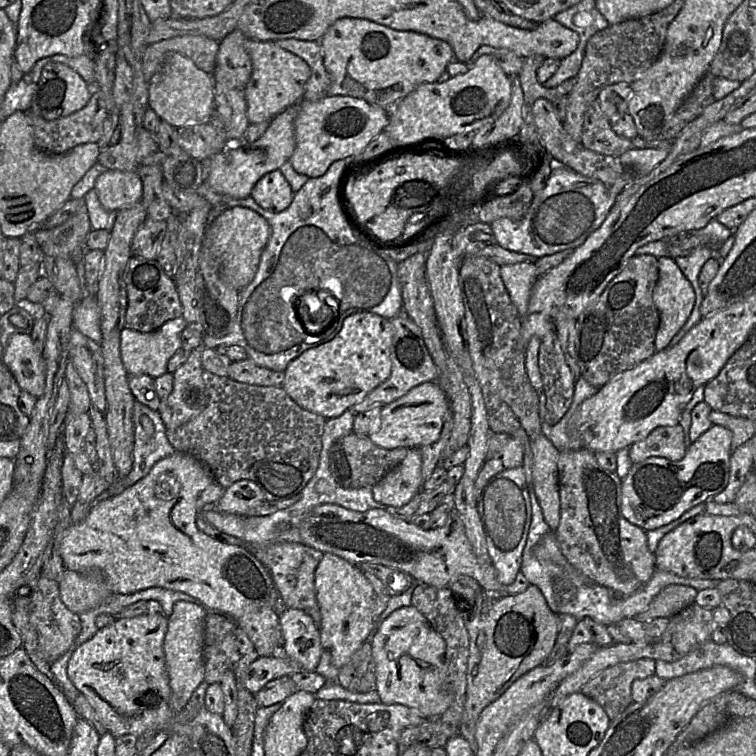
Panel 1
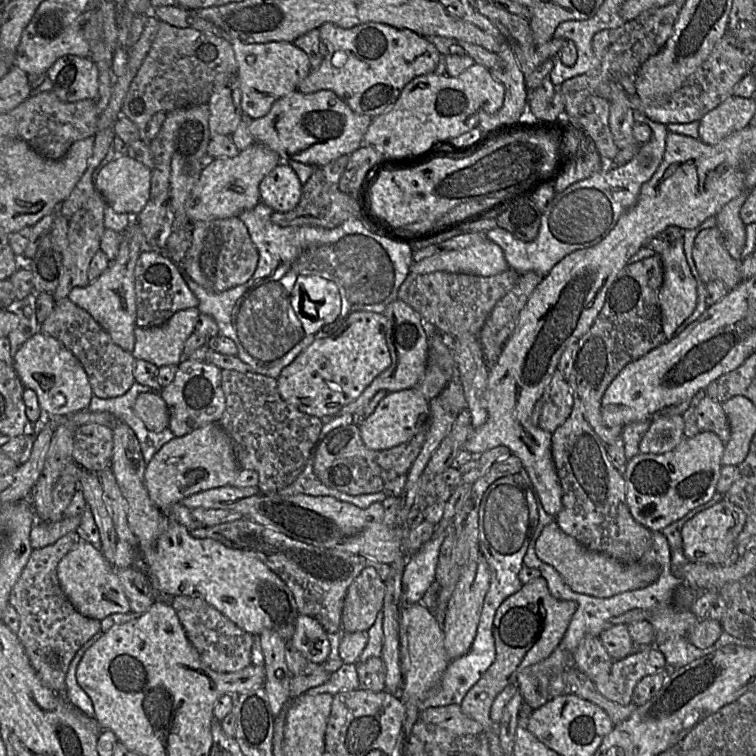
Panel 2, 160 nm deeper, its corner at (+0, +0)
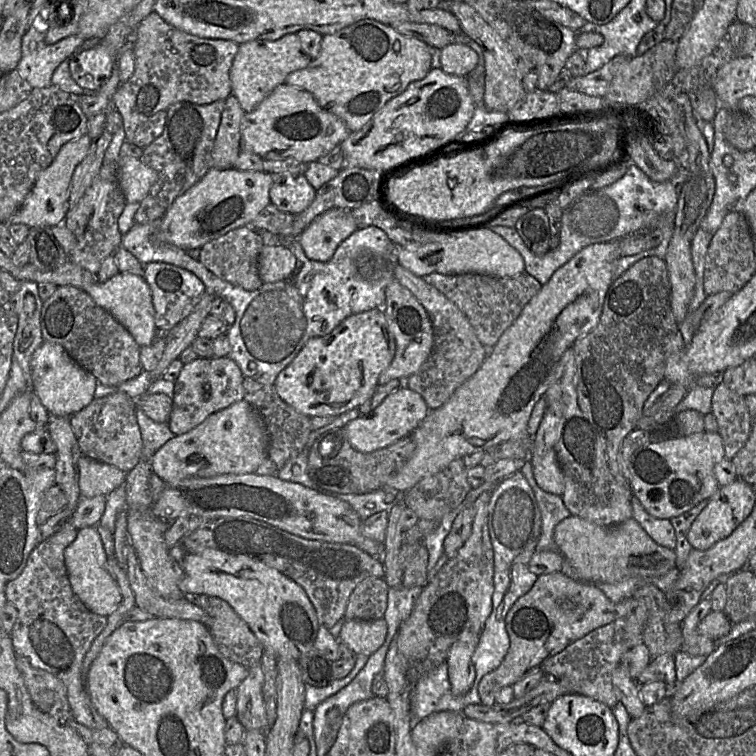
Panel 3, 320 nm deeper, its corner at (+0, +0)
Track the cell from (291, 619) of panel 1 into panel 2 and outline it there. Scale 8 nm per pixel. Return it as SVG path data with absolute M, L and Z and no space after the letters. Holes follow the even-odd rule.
M299 614L295 621L295 632L290 640L293 646L310 662L323 664L330 653L327 633L312 617Z

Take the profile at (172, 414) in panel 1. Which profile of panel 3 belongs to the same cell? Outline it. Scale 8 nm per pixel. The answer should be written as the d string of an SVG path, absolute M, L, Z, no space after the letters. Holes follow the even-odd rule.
M229 357L197 358L185 364L175 381L173 408L168 421L170 430L176 436L185 434L201 424L211 414L243 400L244 377L240 367Z

